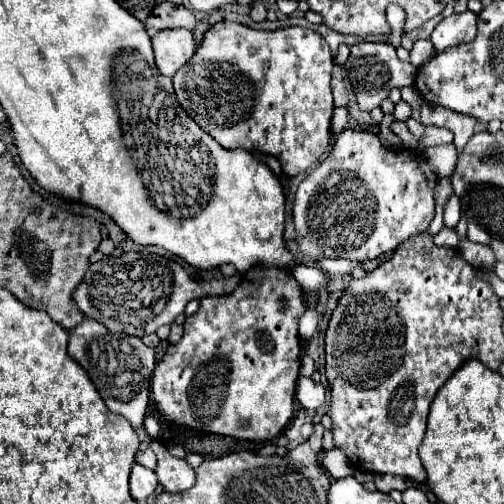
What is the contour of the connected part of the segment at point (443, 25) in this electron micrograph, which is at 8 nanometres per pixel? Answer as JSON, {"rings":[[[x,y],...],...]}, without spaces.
{"rings":[[[466,10],[462,14],[450,14],[432,32],[434,48],[440,52],[448,46],[456,46],[456,44],[464,44],[464,42],[474,40],[476,22],[478,22],[478,14],[474,14],[470,10]]]}

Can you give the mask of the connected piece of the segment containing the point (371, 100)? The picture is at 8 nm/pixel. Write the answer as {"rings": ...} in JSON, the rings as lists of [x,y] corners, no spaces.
{"rings":[[[358,42],[350,48],[350,56],[344,64],[348,78],[352,82],[352,88],[356,92],[356,100],[360,110],[372,110],[380,106],[384,98],[388,98],[388,92],[392,88],[402,88],[402,86],[412,86],[414,84],[414,74],[416,68],[412,64],[400,62],[396,56],[396,48],[392,44],[384,42]]]}

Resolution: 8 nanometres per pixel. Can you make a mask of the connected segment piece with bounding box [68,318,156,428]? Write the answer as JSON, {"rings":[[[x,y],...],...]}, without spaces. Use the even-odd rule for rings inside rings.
{"rings":[[[84,318],[82,324],[70,332],[68,354],[88,372],[110,412],[124,416],[134,428],[144,426],[150,378],[156,366],[154,348],[146,346],[138,336],[128,336],[124,332],[114,334],[104,324],[98,324],[98,320]]]}

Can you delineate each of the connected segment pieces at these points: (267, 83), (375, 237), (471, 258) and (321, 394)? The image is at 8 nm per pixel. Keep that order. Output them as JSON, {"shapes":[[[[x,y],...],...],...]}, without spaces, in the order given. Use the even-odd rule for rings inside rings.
{"shapes":[[[[216,22],[206,34],[190,64],[174,74],[174,92],[188,116],[224,148],[260,150],[280,160],[288,176],[298,176],[316,164],[330,144],[330,122],[334,112],[330,72],[334,58],[326,40],[310,28],[290,26],[282,30],[252,30],[238,22]]],[[[344,130],[332,152],[314,168],[298,186],[294,200],[296,244],[302,258],[346,258],[364,262],[394,252],[402,240],[424,232],[434,218],[434,186],[436,174],[426,164],[424,156],[409,149],[388,150],[372,132]]],[[[466,238],[460,240],[458,252],[460,252],[462,258],[468,260],[468,264],[472,264],[472,266],[486,266],[486,268],[492,268],[494,262],[496,262],[494,252],[492,252],[486,244],[474,244],[474,242],[466,240]]],[[[300,378],[298,380],[298,390],[296,390],[296,398],[304,408],[312,408],[318,410],[324,404],[326,398],[326,390],[322,384],[316,384],[312,378]]]]}

